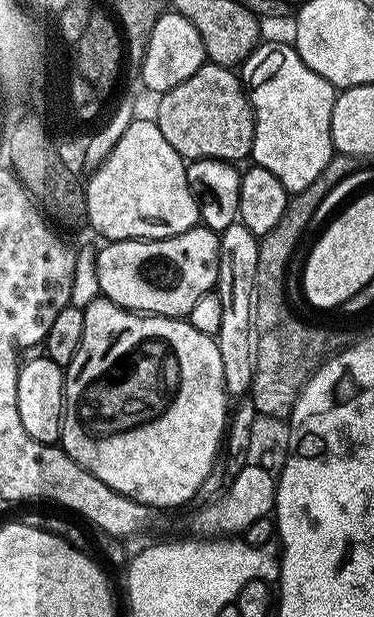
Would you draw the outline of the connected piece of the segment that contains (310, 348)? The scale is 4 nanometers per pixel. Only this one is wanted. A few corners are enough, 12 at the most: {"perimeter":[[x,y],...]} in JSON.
{"perimeter":[[336,153],[259,238],[250,396],[291,418],[308,378],[345,348],[288,310],[284,272],[318,205],[358,169]]}

